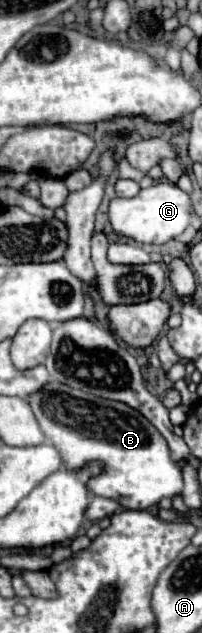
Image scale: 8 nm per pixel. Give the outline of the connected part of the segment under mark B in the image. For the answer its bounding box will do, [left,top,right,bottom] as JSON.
[29,382,185,510]

